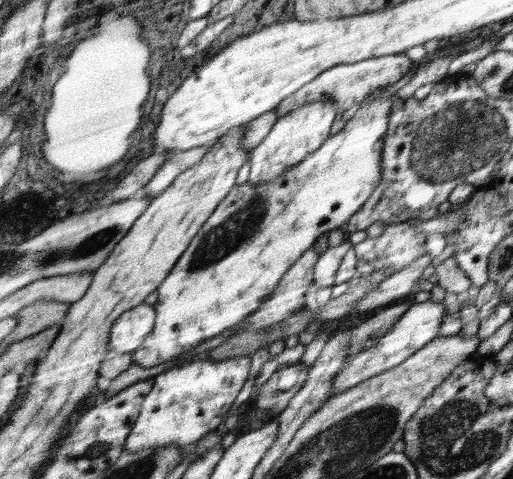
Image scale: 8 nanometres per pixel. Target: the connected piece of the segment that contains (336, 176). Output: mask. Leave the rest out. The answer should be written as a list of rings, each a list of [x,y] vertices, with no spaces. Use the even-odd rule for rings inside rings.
[[[383,87],[383,89],[377,89],[374,93],[371,93],[367,99],[364,99],[360,106],[360,110],[348,120],[345,126],[338,131],[327,142],[323,144],[316,152],[302,160],[298,166],[288,170],[288,172],[281,174],[274,180],[274,182],[266,182],[264,184],[242,184],[242,186],[235,186],[231,193],[227,195],[222,202],[219,203],[218,209],[214,214],[204,223],[203,228],[196,234],[182,257],[177,262],[171,273],[164,279],[163,284],[158,290],[158,301],[152,305],[158,312],[155,322],[155,327],[150,334],[147,335],[146,341],[142,343],[142,346],[132,353],[132,359],[134,365],[140,367],[154,367],[154,365],[160,365],[173,357],[179,357],[181,353],[187,353],[191,349],[195,349],[202,342],[207,339],[214,338],[218,334],[222,334],[224,330],[229,330],[232,325],[240,323],[248,313],[252,313],[256,307],[260,304],[260,299],[264,299],[266,295],[270,296],[272,291],[276,291],[276,285],[280,277],[290,270],[296,261],[310,250],[322,235],[332,232],[332,229],[340,227],[342,223],[348,223],[351,221],[352,215],[356,215],[366,205],[366,201],[374,193],[376,187],[379,186],[380,179],[383,178],[383,149],[386,145],[386,133],[388,127],[388,120],[390,119],[391,109],[394,107],[394,91],[396,87]]]

